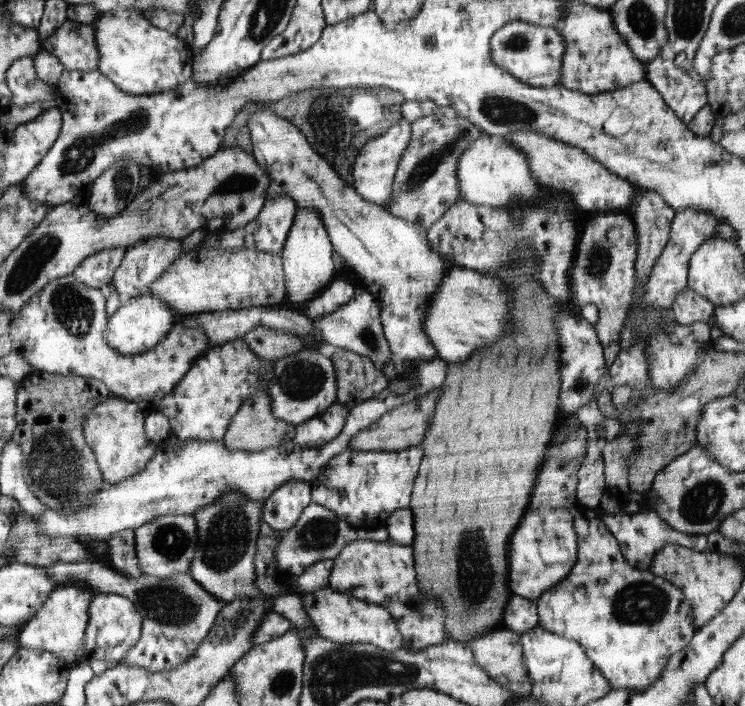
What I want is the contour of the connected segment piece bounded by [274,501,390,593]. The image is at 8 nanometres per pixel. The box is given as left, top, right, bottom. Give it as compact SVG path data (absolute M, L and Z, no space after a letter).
M313 501L306 509L303 510L303 516L296 521L296 525L288 529L280 543L276 545L276 553L274 553L274 562L280 570L284 570L289 577L289 590L291 593L297 593L297 581L304 574L304 570L308 566L312 566L315 562L324 559L335 559L338 553L350 541L367 540L374 542L386 542L390 540L390 534L382 525L379 529L369 531L367 528L356 528L349 522L340 520L339 516L328 510L326 506L320 506Z

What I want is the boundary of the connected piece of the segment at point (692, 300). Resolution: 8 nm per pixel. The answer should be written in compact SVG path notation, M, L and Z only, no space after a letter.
M686 288L676 296L670 309L671 316L678 325L686 327L696 323L708 323L711 328L711 340L717 340L723 336L723 331L717 326L715 311L718 307L704 296L700 296L690 288Z

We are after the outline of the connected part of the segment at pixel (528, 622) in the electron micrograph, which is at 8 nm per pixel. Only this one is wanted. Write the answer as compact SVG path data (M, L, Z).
M512 595L512 600L508 601L508 608L504 610L506 628L518 634L534 630L534 627L540 624L538 617L536 600L518 595Z

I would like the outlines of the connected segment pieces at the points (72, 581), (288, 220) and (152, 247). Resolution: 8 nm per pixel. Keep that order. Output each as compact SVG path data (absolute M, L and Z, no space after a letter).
M94 560L84 563L58 561L46 567L45 576L56 586L75 585L95 593L119 594L131 599L143 615L143 630L140 640L128 650L122 661L128 668L138 666L148 672L174 670L188 662L200 642L208 637L212 626L216 624L216 618L219 618L220 610L227 603L216 599L189 572L174 574L169 578L157 578L144 573L134 578Z
M284 196L276 200L265 200L258 216L242 228L226 229L222 240L214 249L240 249L252 247L265 253L281 254L286 236L294 224L296 208L292 198Z
M150 237L129 247L124 253L122 264L116 269L115 276L111 279L112 285L119 292L121 303L126 304L130 299L144 295L148 290L148 285L156 281L176 259L186 254L182 239L170 237Z

